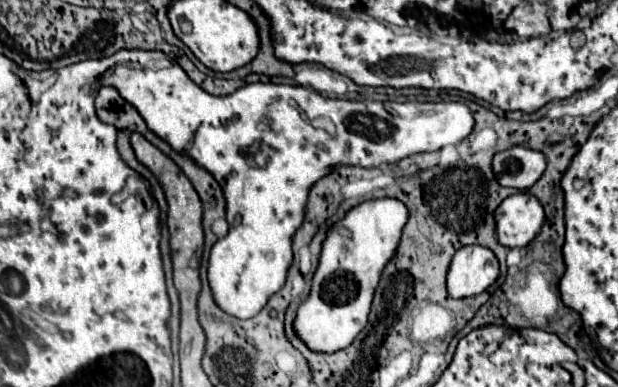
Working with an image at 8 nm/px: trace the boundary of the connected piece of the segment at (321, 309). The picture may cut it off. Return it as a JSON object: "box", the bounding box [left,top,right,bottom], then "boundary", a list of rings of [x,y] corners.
{"box":[294,199,408,351],"boundary":[[[376,199],[376,201],[364,201],[358,207],[350,209],[342,221],[338,221],[330,231],[328,237],[322,245],[322,255],[320,255],[320,265],[314,273],[312,279],[312,291],[310,297],[298,307],[298,315],[294,321],[294,329],[300,335],[300,339],[312,349],[312,351],[340,351],[348,347],[354,337],[366,327],[374,291],[380,283],[380,275],[384,267],[390,263],[390,259],[396,255],[400,237],[402,237],[402,227],[408,223],[408,207],[398,201],[398,199]]]}

